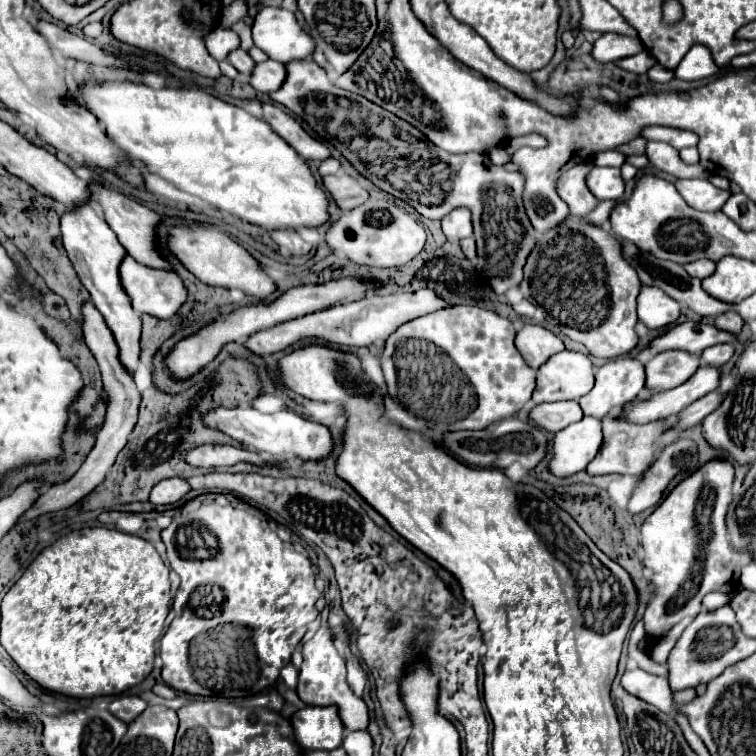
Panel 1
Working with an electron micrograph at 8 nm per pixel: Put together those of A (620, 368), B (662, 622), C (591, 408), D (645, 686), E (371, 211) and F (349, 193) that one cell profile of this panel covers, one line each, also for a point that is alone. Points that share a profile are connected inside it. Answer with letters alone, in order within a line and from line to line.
A C
B
D
E
F

